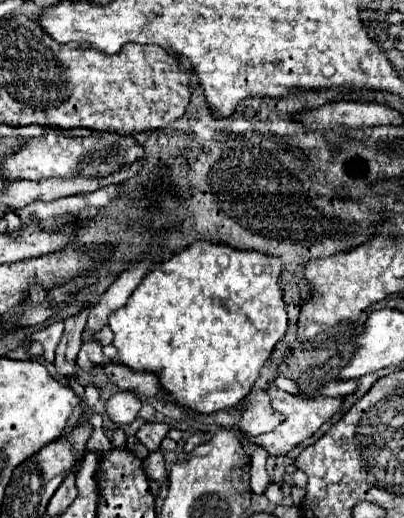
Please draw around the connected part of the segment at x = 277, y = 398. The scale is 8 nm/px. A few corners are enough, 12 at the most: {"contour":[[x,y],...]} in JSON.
{"contour":[[270,383],[274,431],[250,437],[270,455],[286,455],[312,437],[342,397],[294,397]]}

